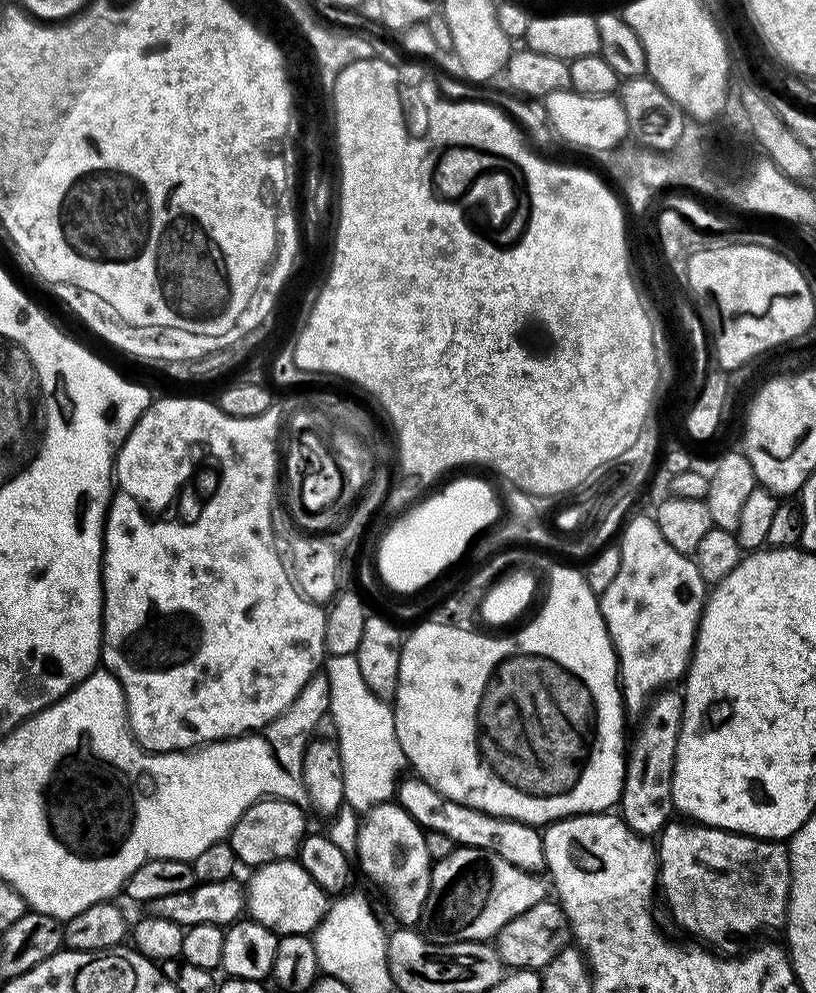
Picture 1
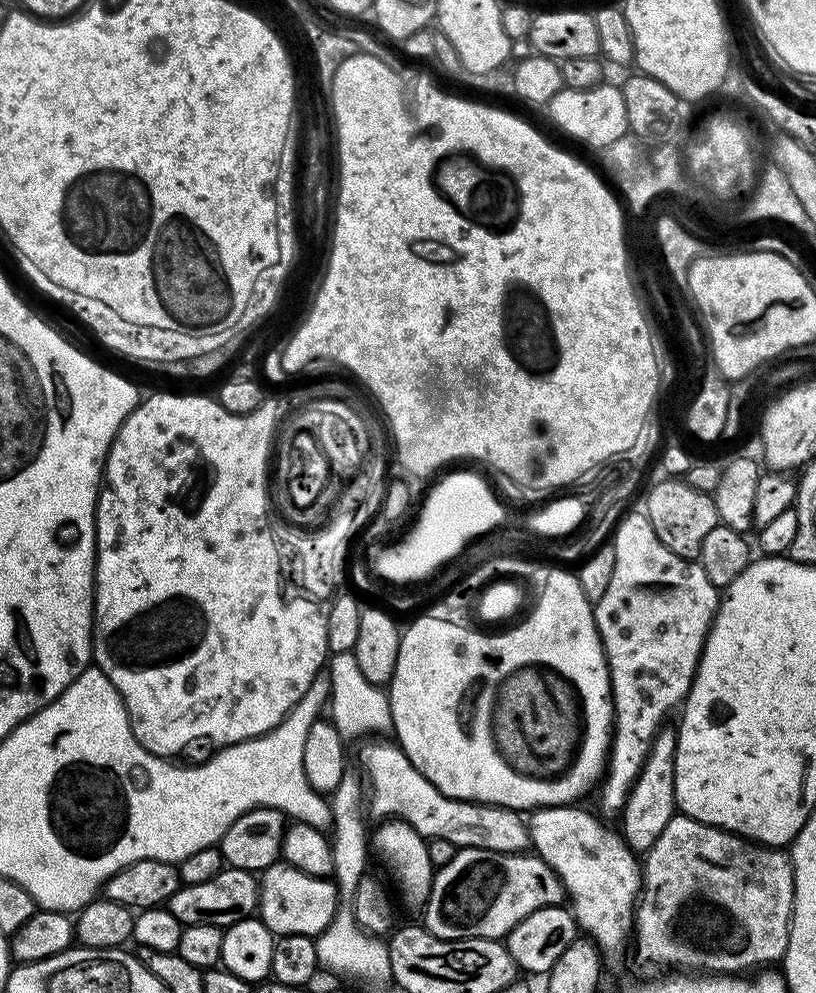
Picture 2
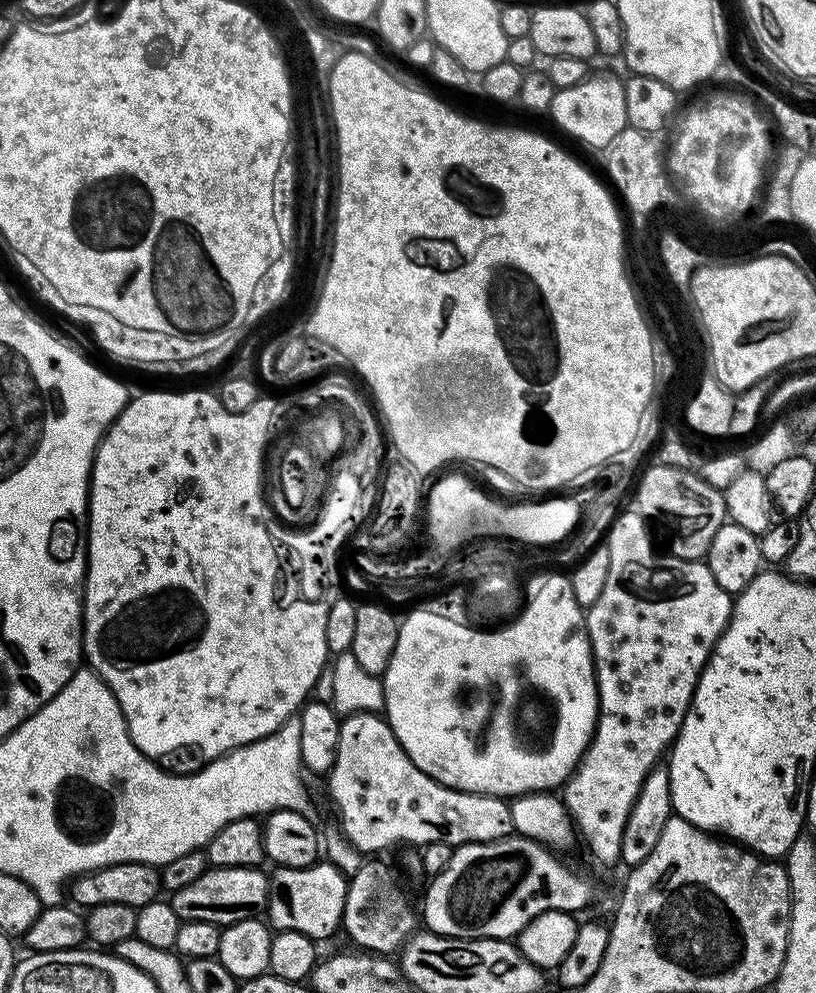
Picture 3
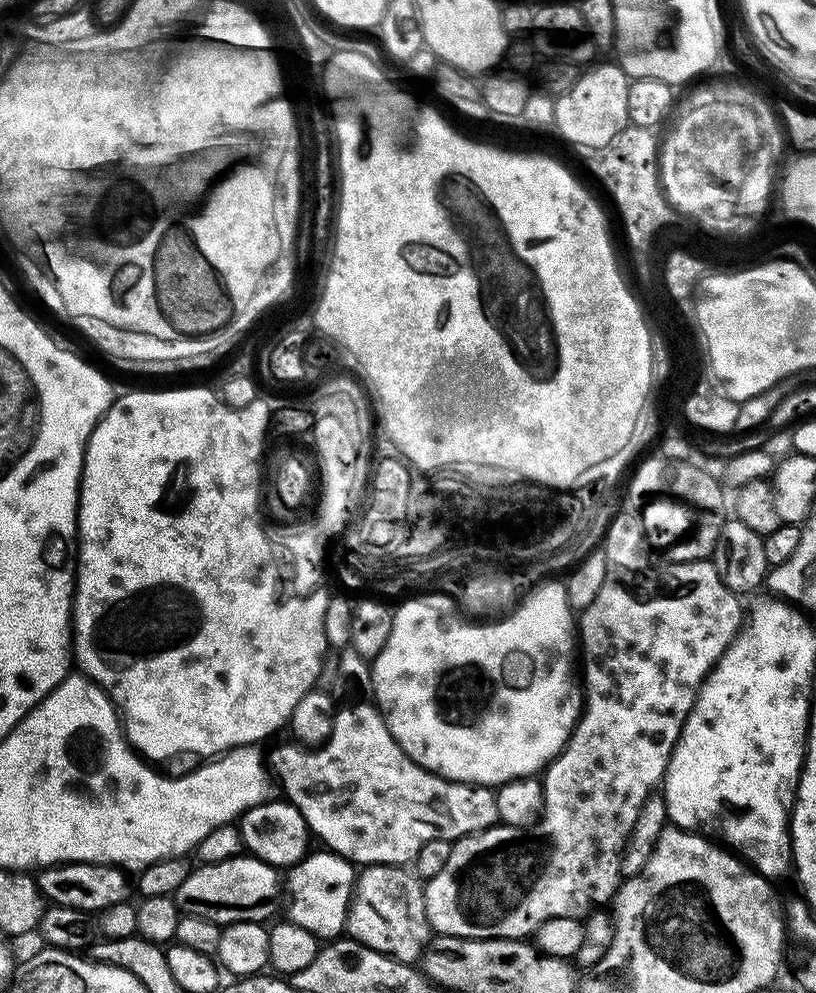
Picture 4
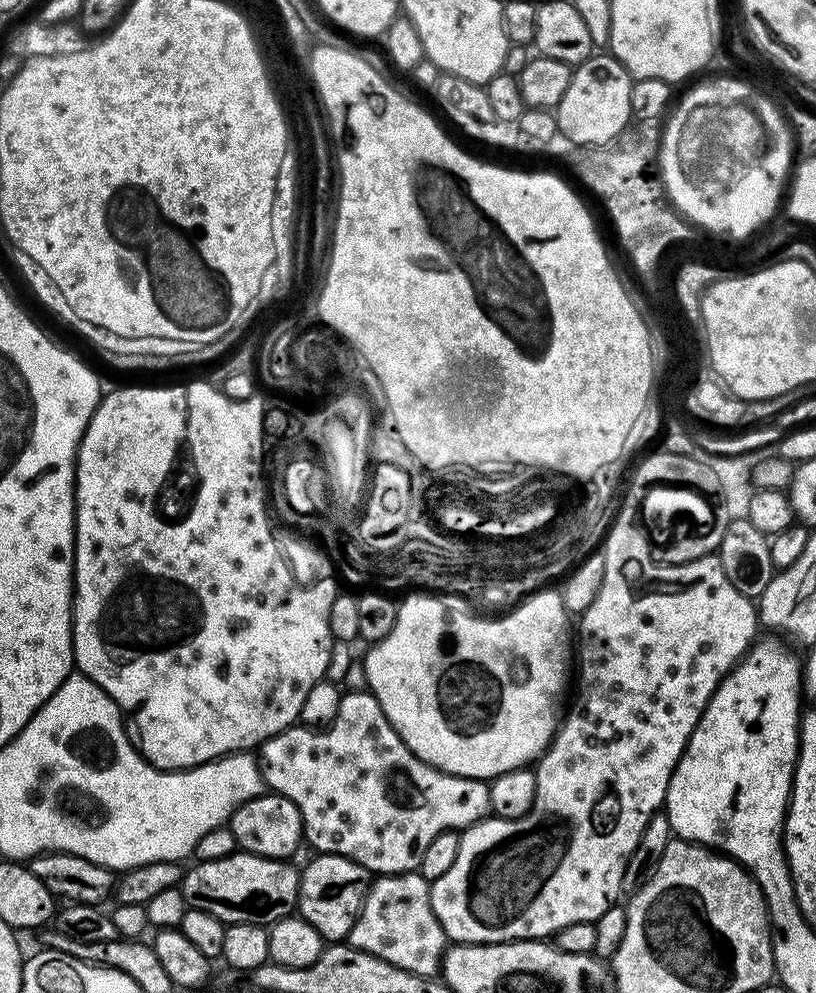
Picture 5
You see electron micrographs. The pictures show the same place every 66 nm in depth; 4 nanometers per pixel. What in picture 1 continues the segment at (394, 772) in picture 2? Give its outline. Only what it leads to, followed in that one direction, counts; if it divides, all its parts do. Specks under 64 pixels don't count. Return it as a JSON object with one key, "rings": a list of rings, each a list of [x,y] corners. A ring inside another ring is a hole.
{"rings":[[[411,779],[406,782],[404,780],[399,785],[398,803],[409,812],[421,828],[446,834],[451,838],[453,845],[498,854],[498,858],[506,858],[506,862],[514,862],[514,866],[527,872],[540,874],[545,871],[544,838],[537,825],[523,824],[501,816],[491,816],[470,806],[462,806],[446,798],[438,790],[434,790],[425,780]]]}

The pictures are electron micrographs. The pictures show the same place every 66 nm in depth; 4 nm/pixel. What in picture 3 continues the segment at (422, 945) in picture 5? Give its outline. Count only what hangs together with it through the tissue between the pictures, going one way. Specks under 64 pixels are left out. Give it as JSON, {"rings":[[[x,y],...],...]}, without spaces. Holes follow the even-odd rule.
{"rings":[[[370,858],[363,861],[351,875],[341,923],[343,931],[351,936],[357,947],[376,954],[392,954],[399,951],[417,929],[418,916],[417,913],[415,916],[391,868],[378,860]]]}

